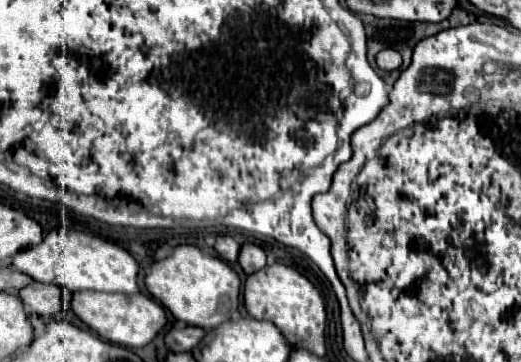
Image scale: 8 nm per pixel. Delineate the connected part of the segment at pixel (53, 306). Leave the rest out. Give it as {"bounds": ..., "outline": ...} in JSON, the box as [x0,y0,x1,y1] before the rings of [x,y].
{"bounds":[19,282,71,318],"outline":[[[33,282],[33,284],[25,286],[25,290],[21,290],[19,296],[25,306],[29,306],[35,314],[39,314],[43,318],[57,316],[59,312],[71,308],[71,292],[67,290],[67,304],[65,304],[63,290],[59,286],[51,286],[51,284]]]}

